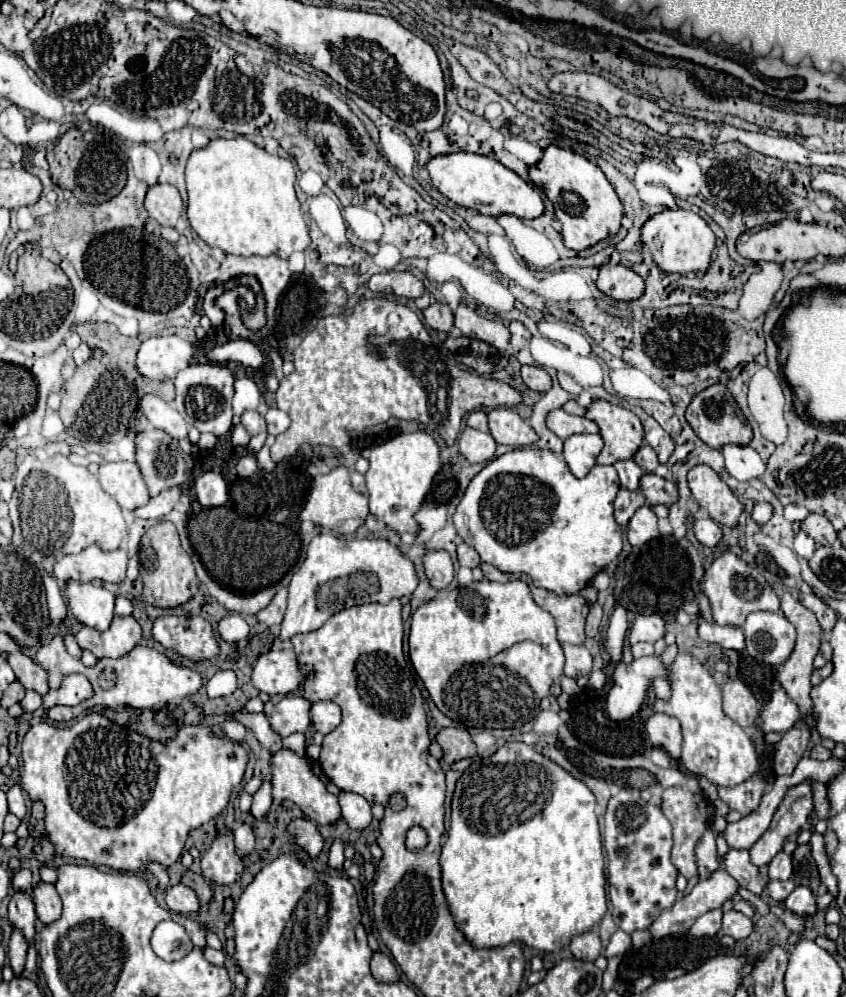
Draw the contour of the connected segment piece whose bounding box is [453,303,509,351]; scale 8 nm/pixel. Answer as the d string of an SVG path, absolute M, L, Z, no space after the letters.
M459 303L453 317L455 317L453 323L461 331L461 335L481 339L481 341L497 347L499 351L505 351L505 347L509 343L509 331L501 321L485 319L475 309L469 309L463 303Z

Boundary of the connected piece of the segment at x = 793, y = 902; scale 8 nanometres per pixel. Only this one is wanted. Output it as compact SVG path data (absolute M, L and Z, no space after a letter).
M797 887L789 895L789 899L785 899L785 907L789 907L789 911L793 911L797 915L809 917L809 915L815 915L815 911L817 911L817 897L813 895L811 889Z

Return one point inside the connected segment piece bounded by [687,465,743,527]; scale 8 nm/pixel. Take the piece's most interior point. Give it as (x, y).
(721, 504)

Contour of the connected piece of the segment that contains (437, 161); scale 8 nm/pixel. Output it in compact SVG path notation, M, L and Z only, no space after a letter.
M451 153L443 157L433 157L427 163L427 171L441 195L481 215L489 215L489 217L517 215L521 219L537 219L545 211L543 199L535 191L535 187L523 181L515 171L507 169L505 165L501 165L491 157L475 155L475 153Z

